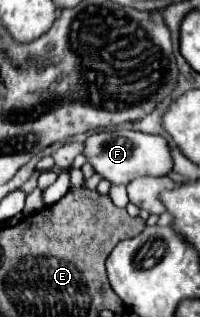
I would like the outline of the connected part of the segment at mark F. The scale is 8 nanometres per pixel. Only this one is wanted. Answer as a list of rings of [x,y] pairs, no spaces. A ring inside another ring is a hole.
[[[107,130],[93,134],[85,140],[83,154],[89,158],[95,172],[113,184],[129,184],[139,176],[167,176],[173,170],[173,158],[167,140],[135,130]]]

